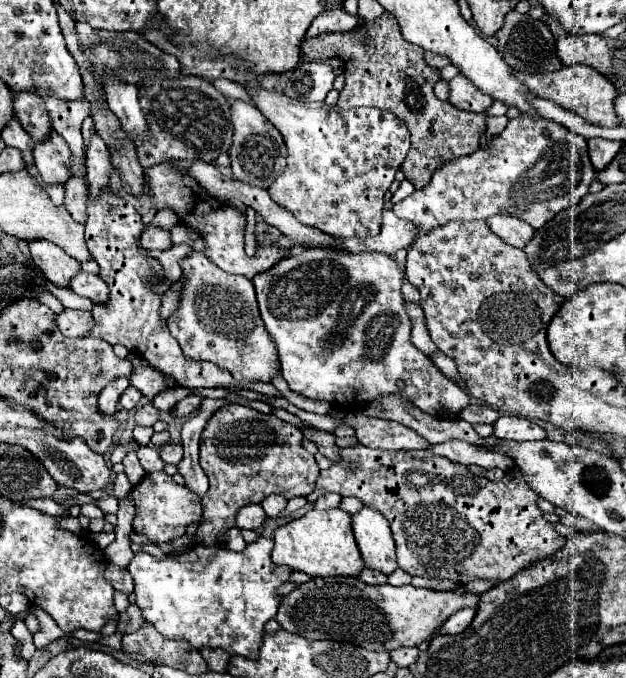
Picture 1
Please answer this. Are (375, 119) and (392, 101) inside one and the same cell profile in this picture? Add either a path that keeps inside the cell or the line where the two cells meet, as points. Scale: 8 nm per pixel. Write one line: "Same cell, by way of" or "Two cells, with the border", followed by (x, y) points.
Two cells, with the border (350, 109), (374, 107), (380, 110), (387, 110), (400, 120), (403, 120), (403, 123), (406, 123), (407, 126)

